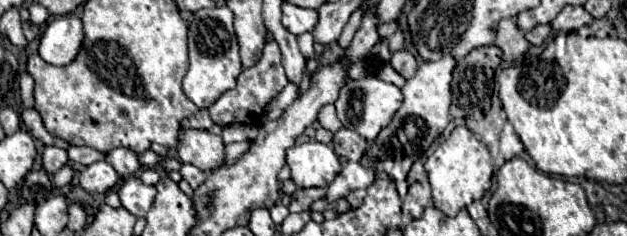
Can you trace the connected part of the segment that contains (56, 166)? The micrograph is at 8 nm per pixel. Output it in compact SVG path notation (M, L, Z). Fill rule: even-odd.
M45 147L41 157L43 157L43 169L49 175L57 173L67 163L67 151L65 149L57 149L57 147Z

